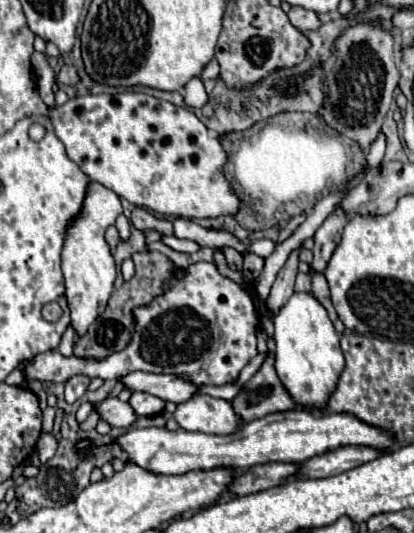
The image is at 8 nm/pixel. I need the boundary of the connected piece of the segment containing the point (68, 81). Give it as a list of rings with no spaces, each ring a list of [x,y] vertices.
[[[64,65],[58,73],[56,73],[56,83],[64,83],[64,85],[74,85],[78,81],[76,69],[70,65]]]

